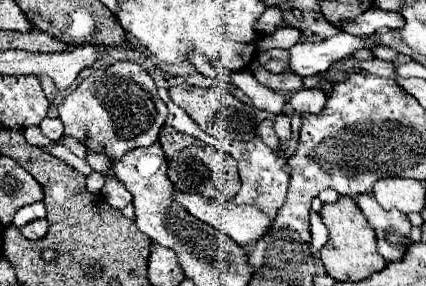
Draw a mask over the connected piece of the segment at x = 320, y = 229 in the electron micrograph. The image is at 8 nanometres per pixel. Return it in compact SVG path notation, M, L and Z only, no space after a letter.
M311 212L311 220L309 222L311 222L311 242L309 242L309 246L311 246L311 254L315 256L325 246L327 238L329 238L329 232L327 232L325 224L321 222L319 214Z

